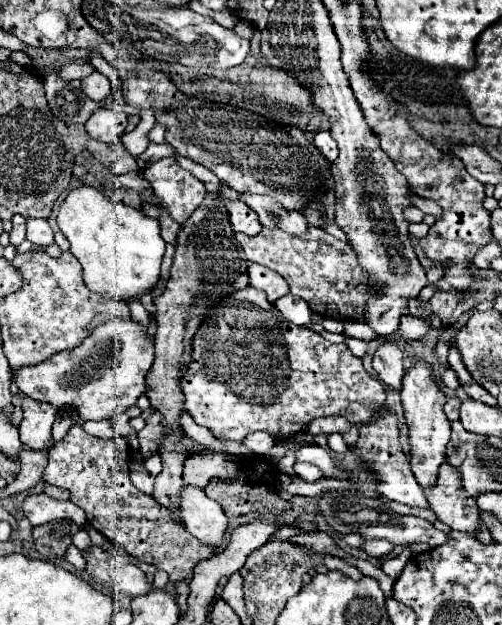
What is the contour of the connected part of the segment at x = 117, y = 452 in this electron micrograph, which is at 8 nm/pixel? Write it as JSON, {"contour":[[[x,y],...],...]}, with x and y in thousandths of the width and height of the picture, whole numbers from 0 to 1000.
{"contour":[[[149,677],[133,696],[98,718],[98,741],[86,754],[86,770],[133,782],[141,802],[169,818],[173,837],[229,872],[245,875],[261,891],[329,914],[337,933],[376,930],[388,904],[400,894],[428,888],[428,882],[416,882],[416,875],[384,862],[384,856],[353,840],[337,818],[317,811],[305,795],[265,779],[257,766],[257,734],[261,722],[245,699],[197,702],[169,693],[165,683]]]}

